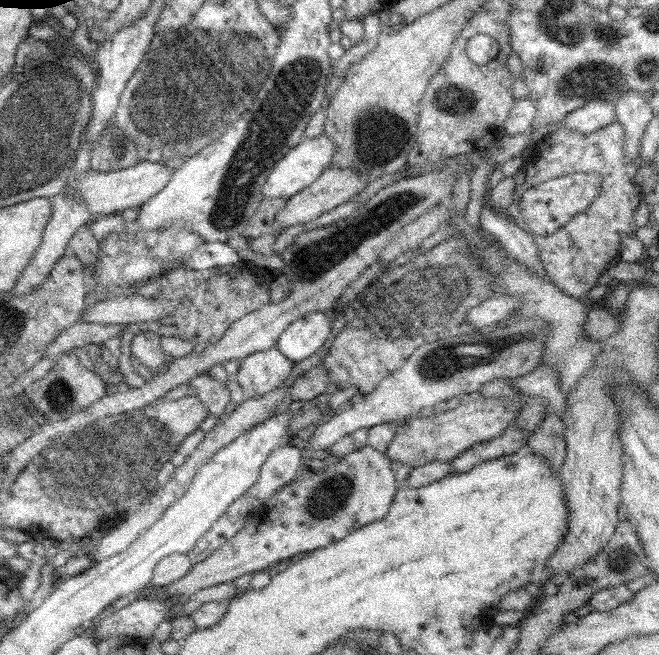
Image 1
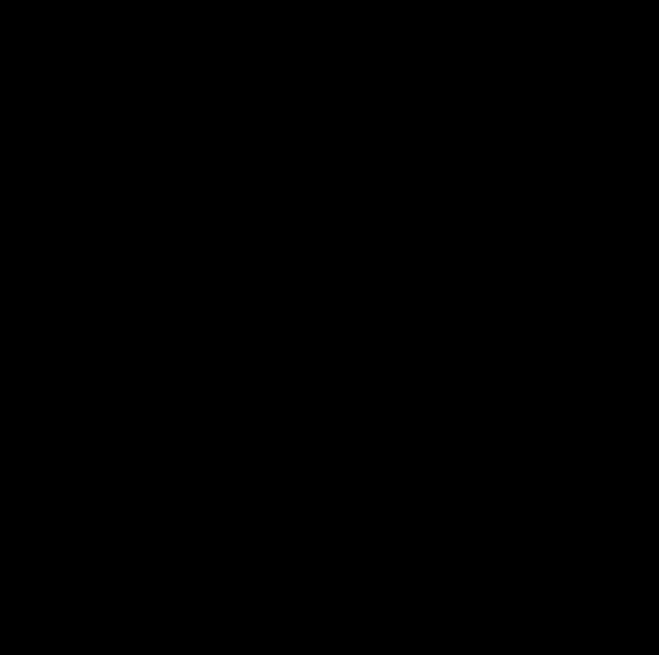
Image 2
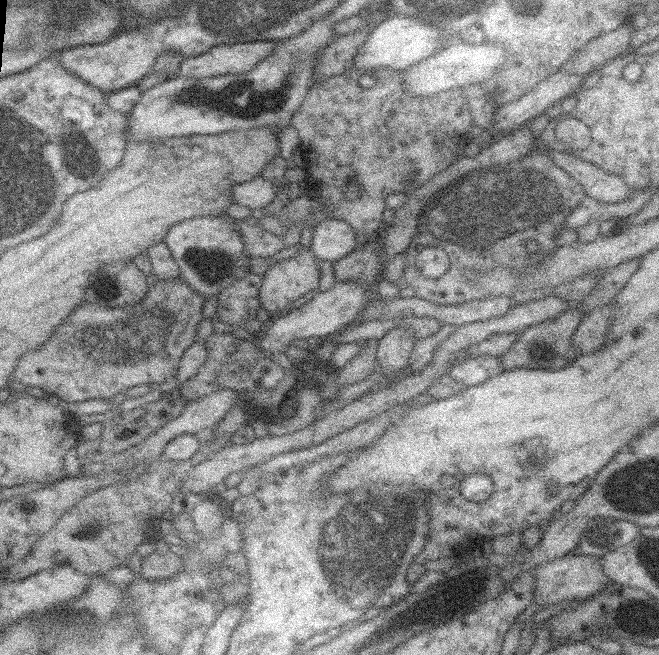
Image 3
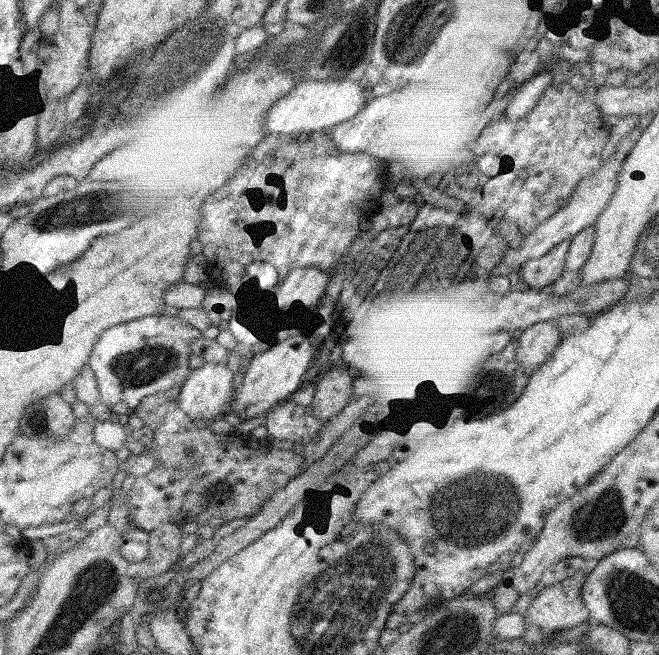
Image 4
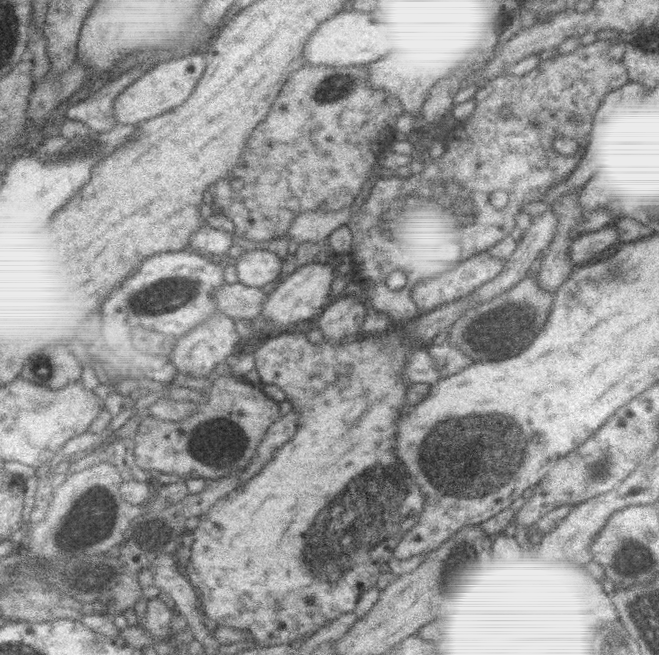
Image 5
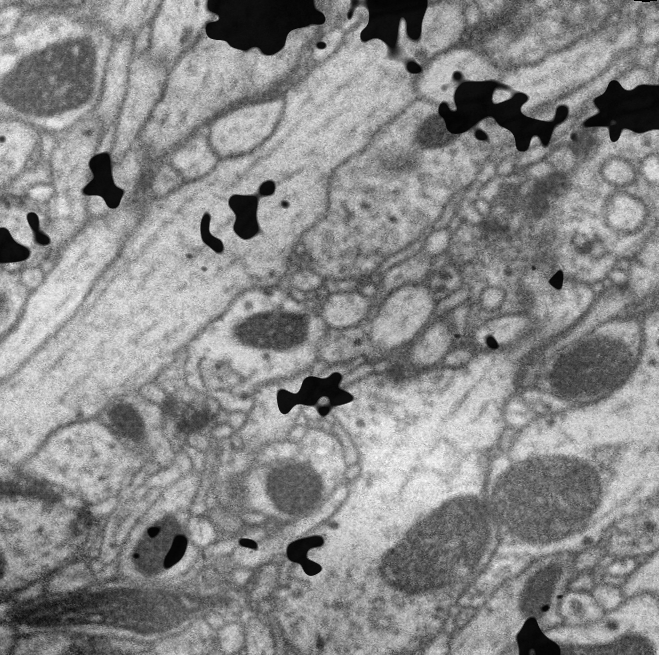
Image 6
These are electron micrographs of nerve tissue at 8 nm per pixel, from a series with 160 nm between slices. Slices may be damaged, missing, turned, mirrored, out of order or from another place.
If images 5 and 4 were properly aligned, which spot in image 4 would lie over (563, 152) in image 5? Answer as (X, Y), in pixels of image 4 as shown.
(554, 201)

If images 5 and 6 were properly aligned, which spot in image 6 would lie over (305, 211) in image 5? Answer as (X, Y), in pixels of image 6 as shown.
(387, 253)

